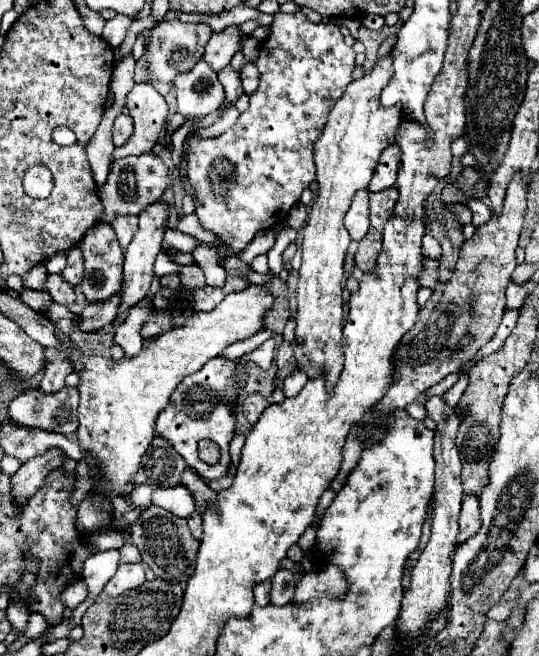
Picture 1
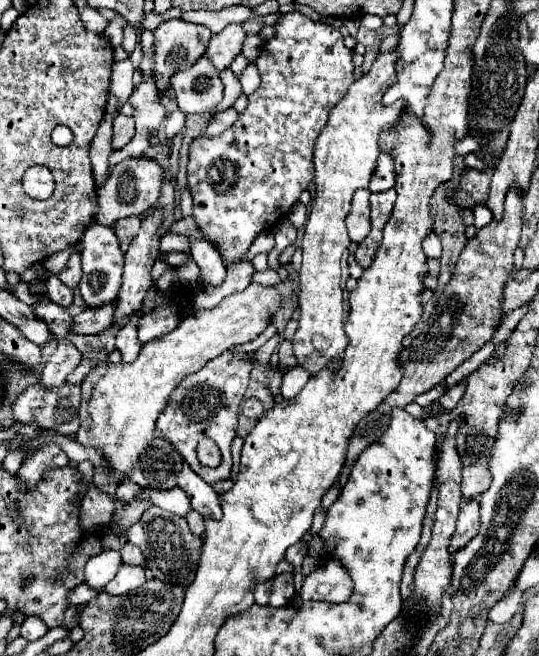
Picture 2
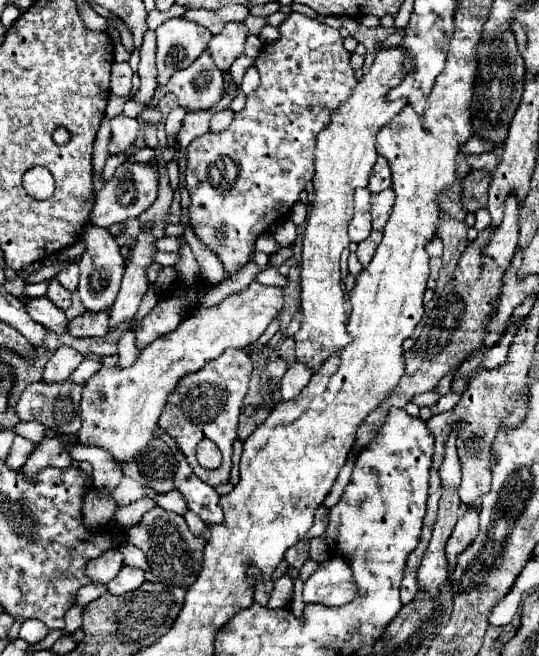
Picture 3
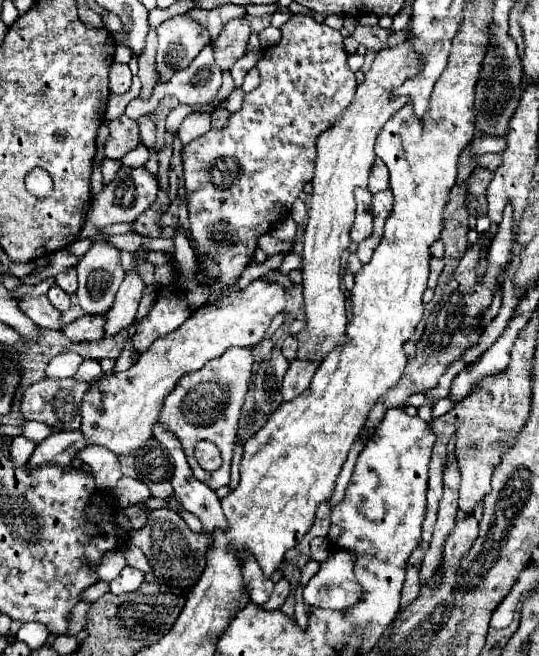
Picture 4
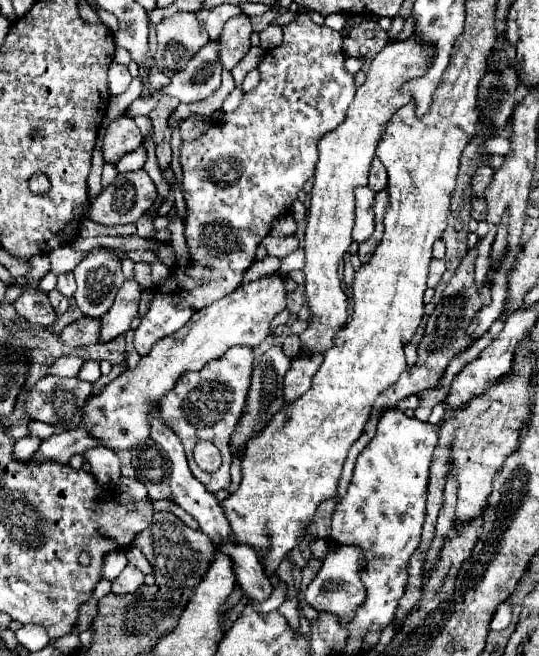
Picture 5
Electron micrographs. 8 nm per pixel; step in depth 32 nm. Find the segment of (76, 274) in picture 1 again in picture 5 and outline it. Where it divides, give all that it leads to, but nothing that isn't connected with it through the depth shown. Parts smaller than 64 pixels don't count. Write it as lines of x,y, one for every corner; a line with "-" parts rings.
72,271
58,275
56,290
60,290
60,294
64,294
66,298
72,298
72,294
74,294
76,288
77,286

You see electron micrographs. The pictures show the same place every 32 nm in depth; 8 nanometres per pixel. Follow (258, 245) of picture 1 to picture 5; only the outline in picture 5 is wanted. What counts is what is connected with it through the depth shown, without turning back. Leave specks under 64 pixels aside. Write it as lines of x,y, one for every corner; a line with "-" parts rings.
296,234
286,236
286,238
272,238
272,236
266,236
266,238
262,240
262,244
266,246
266,250
268,250
270,256
276,256
276,258
282,260
284,256
292,254
292,252
298,248
298,238
296,238

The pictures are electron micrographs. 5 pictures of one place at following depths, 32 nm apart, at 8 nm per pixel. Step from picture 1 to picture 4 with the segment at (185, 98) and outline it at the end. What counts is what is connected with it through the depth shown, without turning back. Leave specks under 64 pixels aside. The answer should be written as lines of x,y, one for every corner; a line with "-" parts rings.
208,44
186,70
178,70
178,74
174,74
168,84
156,86
152,96
162,100
166,94
170,94
176,96
180,104
190,106
208,104
222,86
222,70
216,66
212,56
214,50

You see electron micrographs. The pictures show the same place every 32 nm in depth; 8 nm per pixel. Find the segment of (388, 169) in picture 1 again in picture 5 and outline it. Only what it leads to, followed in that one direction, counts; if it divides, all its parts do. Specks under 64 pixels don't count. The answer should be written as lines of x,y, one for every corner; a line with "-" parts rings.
374,158
372,166
370,166
370,188
374,192
380,192
380,190
386,190
386,182
388,182
388,174
386,174
386,168
382,166
382,162
378,158

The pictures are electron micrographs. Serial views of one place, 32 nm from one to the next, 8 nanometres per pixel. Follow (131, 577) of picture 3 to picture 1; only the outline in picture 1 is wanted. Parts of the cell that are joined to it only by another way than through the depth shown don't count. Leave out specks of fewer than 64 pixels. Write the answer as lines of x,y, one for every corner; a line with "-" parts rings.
120,564
116,576
104,586
104,592
108,596
120,596
126,590
134,590
142,586
146,580
144,576
144,566
142,564

